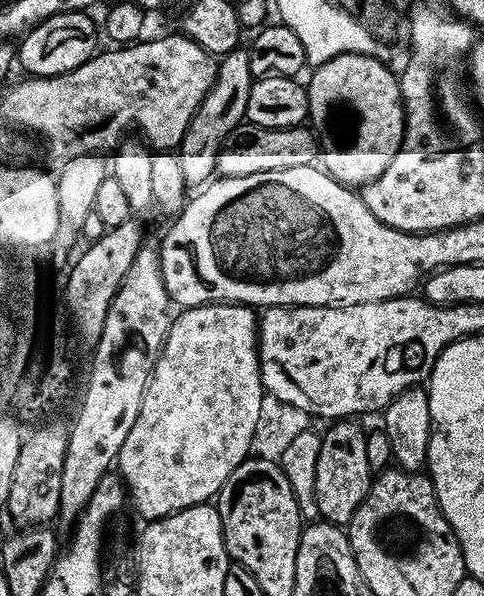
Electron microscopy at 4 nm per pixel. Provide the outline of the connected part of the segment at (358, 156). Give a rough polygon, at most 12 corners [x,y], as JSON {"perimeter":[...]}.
{"perimeter":[[342,54],[306,83],[322,169],[377,180],[403,139],[396,71]]}

